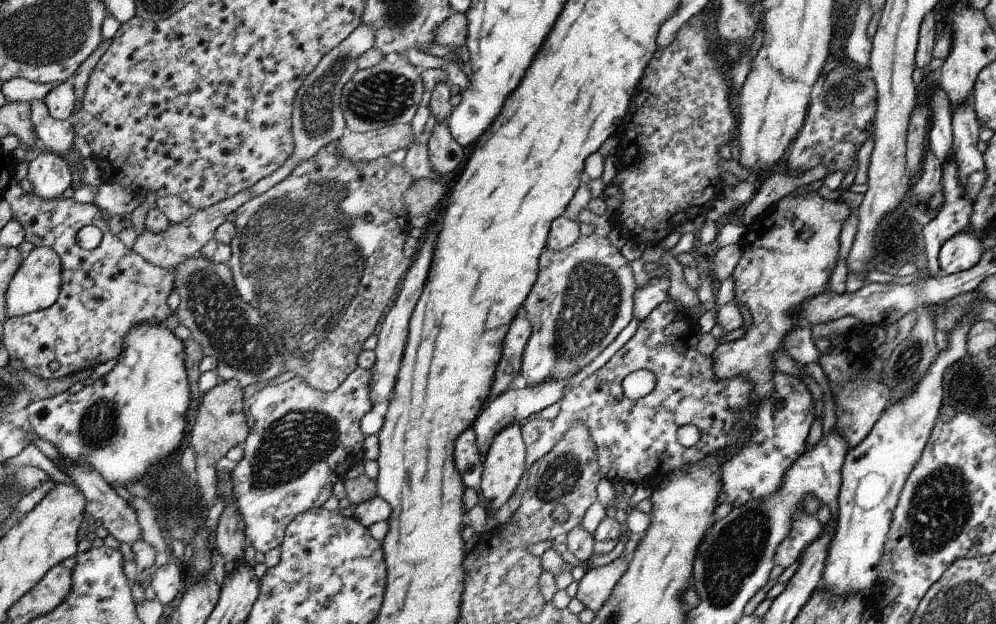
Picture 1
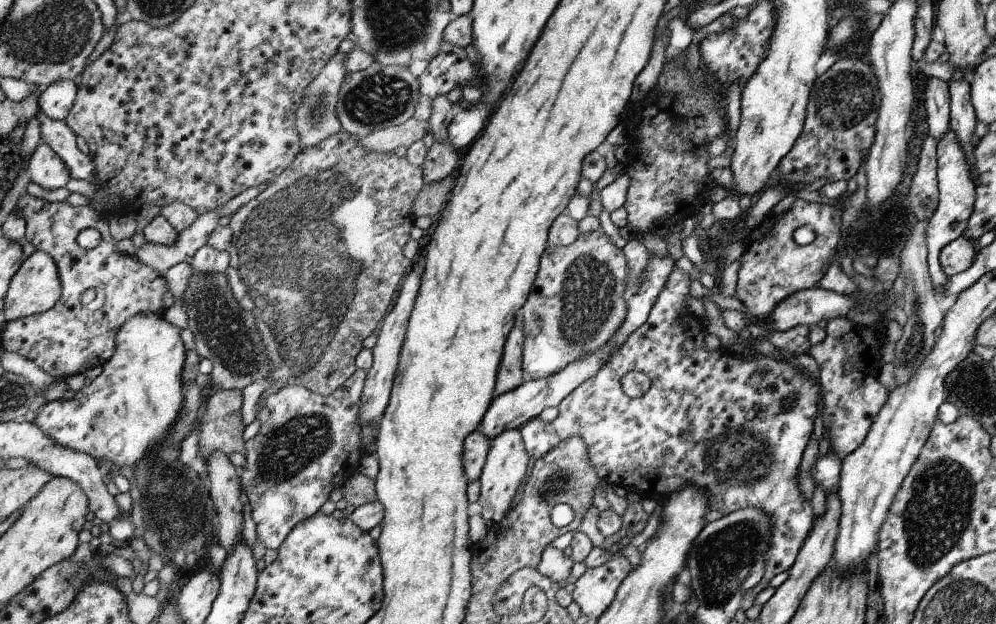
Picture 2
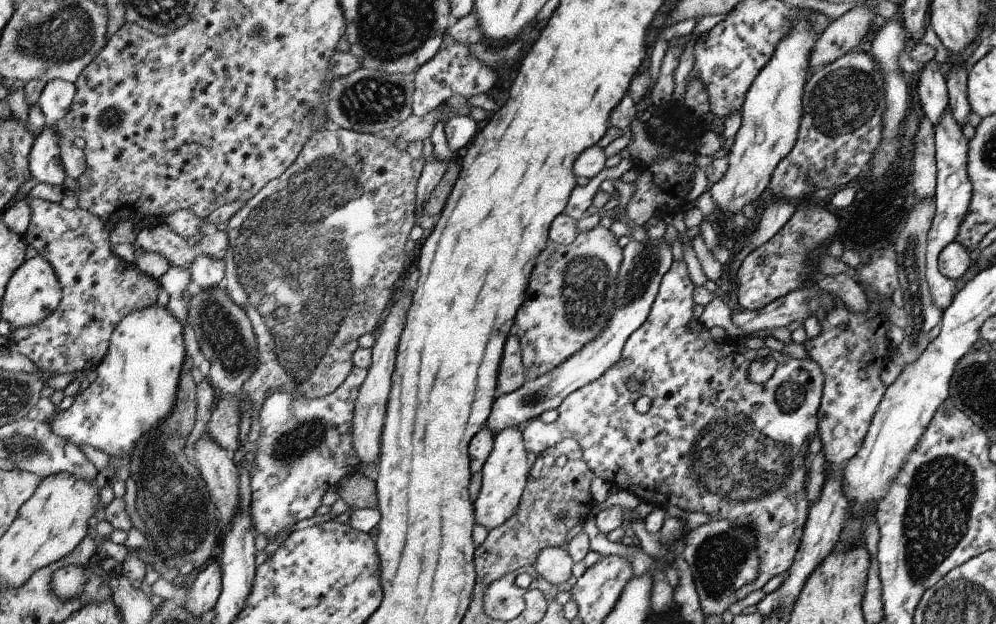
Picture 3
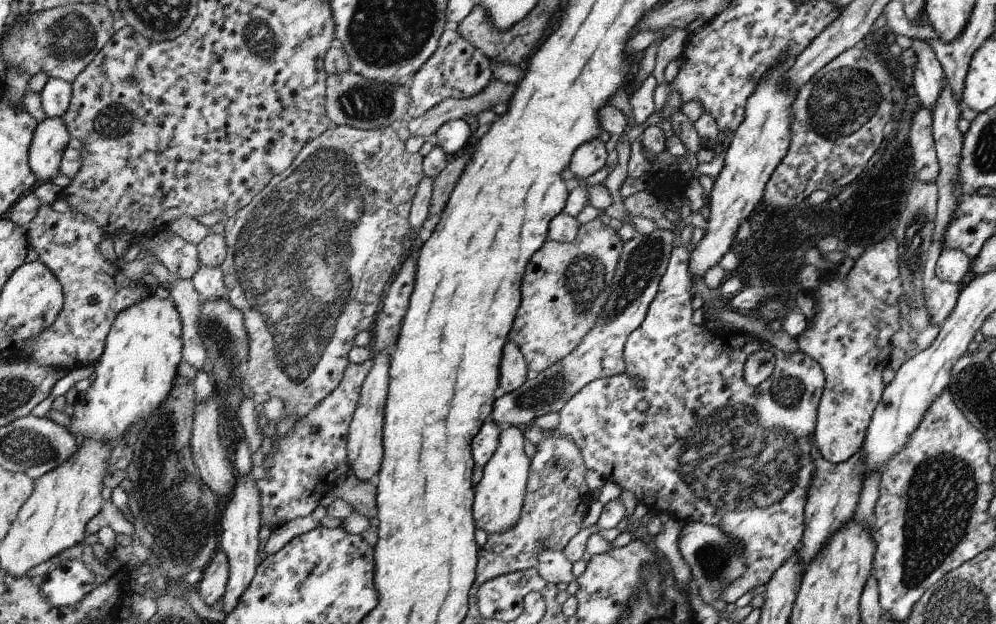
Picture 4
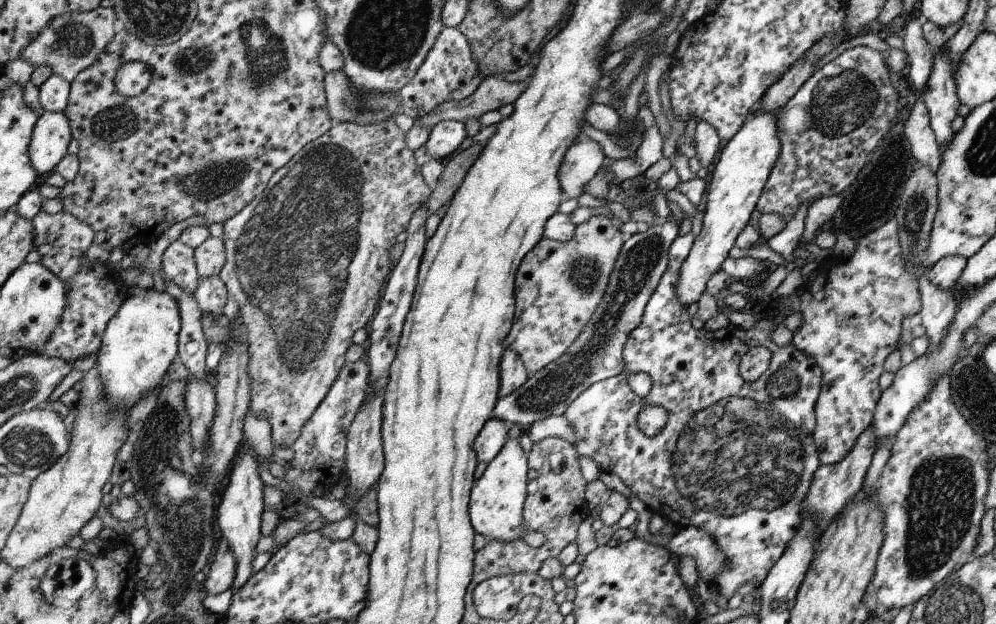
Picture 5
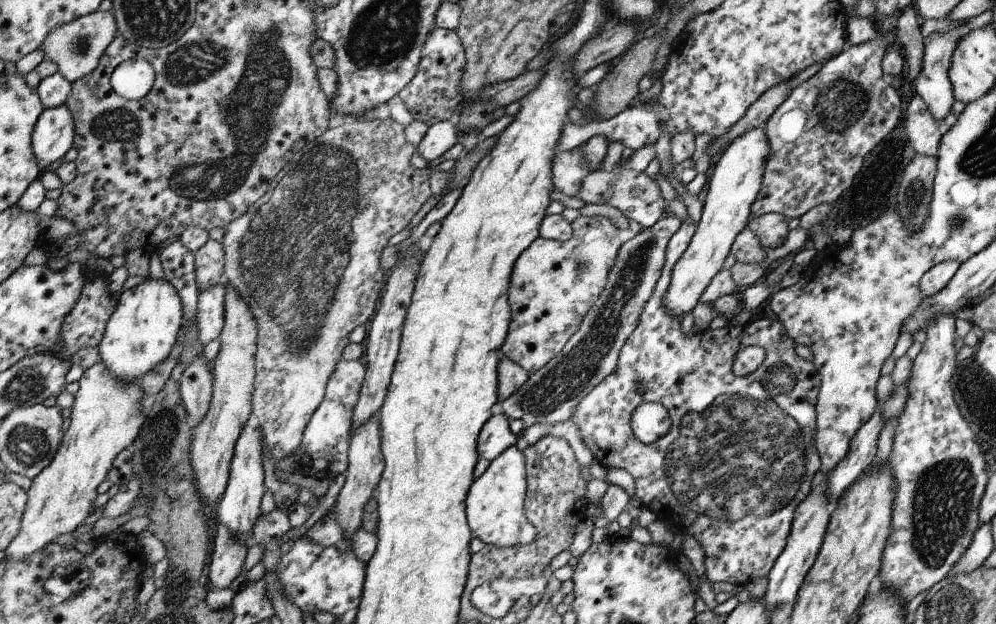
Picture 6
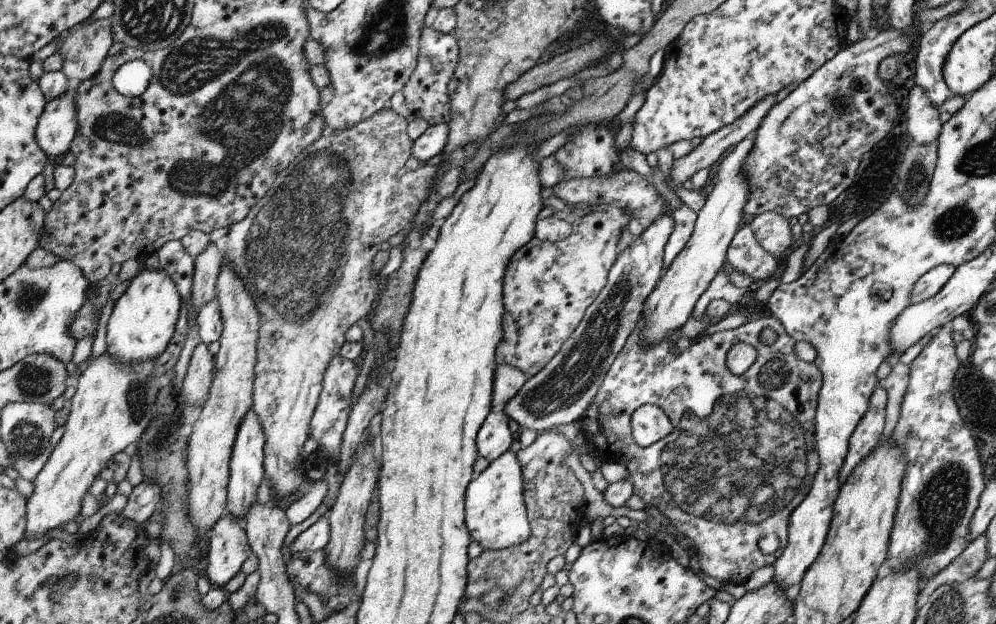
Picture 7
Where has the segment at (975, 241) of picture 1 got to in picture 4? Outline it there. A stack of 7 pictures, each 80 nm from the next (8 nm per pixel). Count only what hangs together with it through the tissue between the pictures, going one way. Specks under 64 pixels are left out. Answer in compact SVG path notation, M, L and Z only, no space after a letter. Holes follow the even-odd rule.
M944 249L936 263L936 276L947 283L963 284L971 270L971 258L961 250Z

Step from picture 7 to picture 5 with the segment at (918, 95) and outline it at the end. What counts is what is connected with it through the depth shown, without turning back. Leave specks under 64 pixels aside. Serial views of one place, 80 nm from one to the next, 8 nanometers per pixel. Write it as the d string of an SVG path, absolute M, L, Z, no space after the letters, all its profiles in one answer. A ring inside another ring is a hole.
M918 99L905 125L905 135L918 165L928 165L936 174L941 161L941 147L931 127L931 118L925 102Z

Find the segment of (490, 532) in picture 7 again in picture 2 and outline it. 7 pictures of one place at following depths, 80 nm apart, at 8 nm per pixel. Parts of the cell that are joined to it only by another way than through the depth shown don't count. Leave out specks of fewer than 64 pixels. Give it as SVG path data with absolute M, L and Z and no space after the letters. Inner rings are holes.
M520 428L506 429L492 439L487 459L480 473L481 494L478 499L482 506L481 515L489 529L499 527L500 522L504 520L507 512L511 509L512 500L526 478L528 460L530 457L526 452Z

